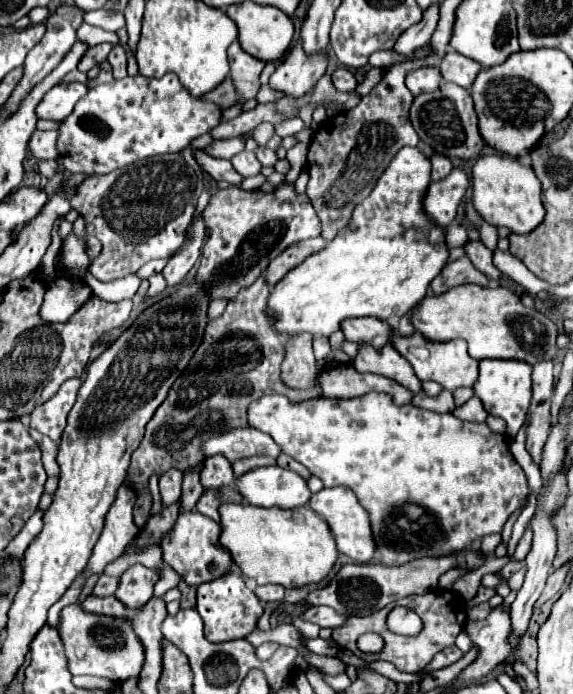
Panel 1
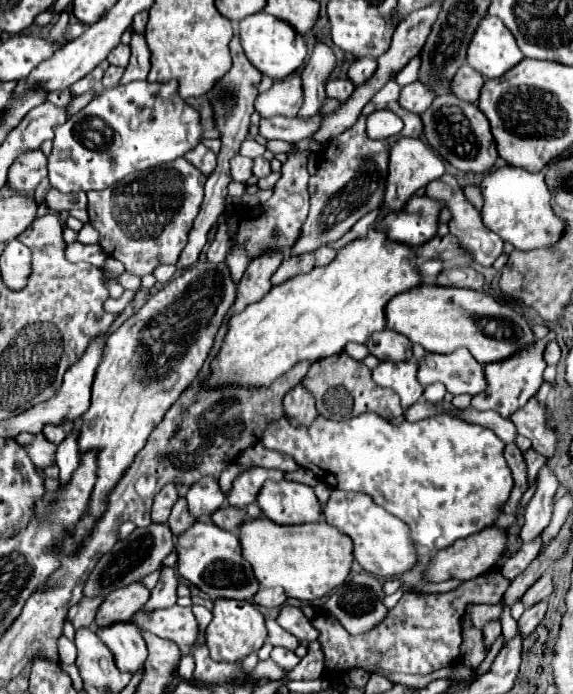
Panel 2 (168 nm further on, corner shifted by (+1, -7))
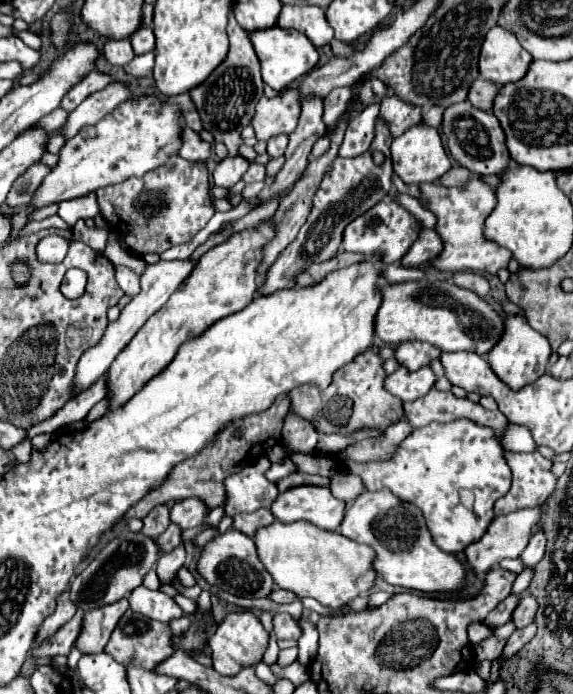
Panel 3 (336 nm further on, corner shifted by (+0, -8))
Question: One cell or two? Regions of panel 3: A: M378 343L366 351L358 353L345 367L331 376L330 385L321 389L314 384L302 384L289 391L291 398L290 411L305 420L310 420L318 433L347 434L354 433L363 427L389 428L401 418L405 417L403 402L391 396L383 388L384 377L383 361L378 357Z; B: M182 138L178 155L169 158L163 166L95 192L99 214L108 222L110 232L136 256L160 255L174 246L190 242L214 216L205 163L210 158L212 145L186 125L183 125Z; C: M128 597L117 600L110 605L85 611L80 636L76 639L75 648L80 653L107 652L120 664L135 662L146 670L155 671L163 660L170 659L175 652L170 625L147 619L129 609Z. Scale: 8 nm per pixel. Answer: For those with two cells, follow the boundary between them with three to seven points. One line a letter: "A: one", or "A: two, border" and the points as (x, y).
A: one
B: two, border (178, 155), (189, 161), (202, 161), (204, 163)
C: two, border (129, 609), (117, 622), (103, 648), (104, 650)

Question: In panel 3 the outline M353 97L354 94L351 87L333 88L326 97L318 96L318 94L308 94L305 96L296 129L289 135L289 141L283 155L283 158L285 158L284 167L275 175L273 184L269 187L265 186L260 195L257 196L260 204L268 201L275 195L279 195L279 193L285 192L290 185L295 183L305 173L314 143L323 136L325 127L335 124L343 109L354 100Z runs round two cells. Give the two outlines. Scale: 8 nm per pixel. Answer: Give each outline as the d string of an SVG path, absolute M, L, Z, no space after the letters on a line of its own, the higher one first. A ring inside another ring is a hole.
M351 87L333 88L330 94L324 97L323 121L325 127L335 124L343 109L354 100L353 97Z
M318 94L305 96L296 129L289 135L289 141L283 155L285 158L284 167L275 175L273 184L269 187L265 186L260 195L257 196L260 204L285 192L305 173L307 163L310 161L312 147L325 132L323 112L324 97L318 96Z

